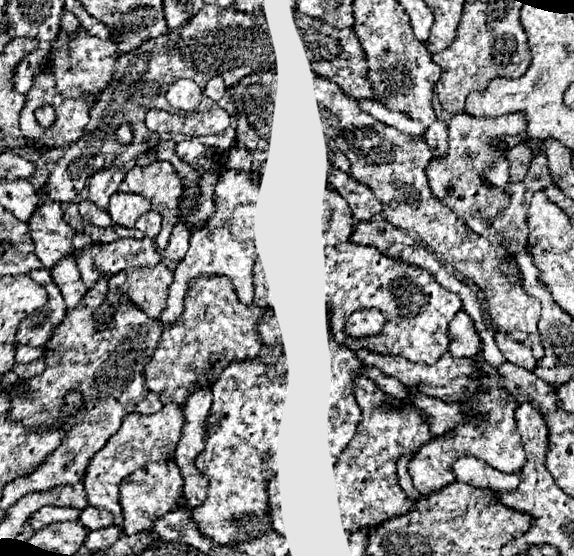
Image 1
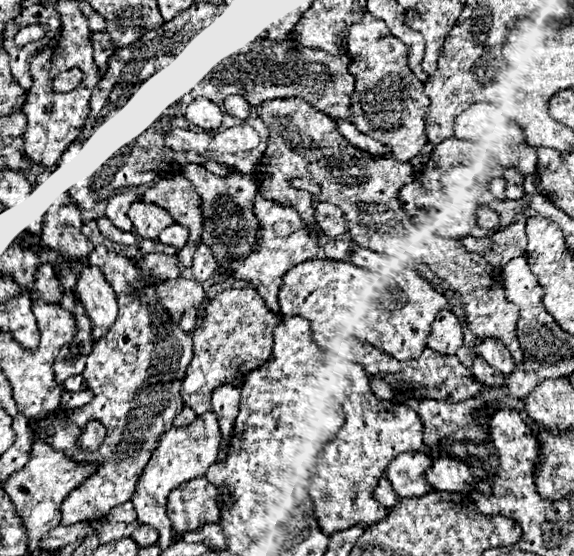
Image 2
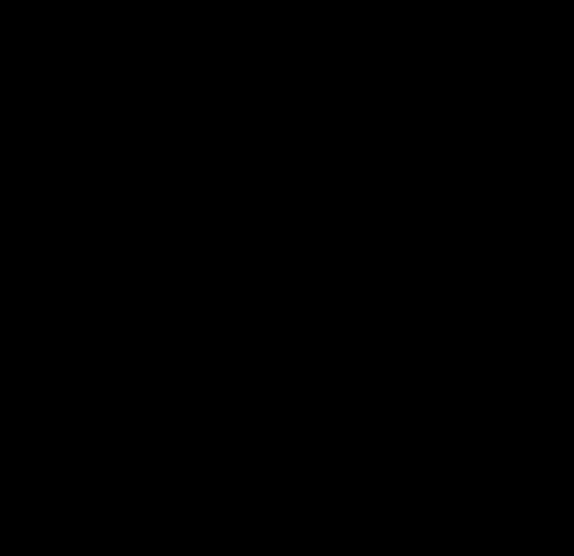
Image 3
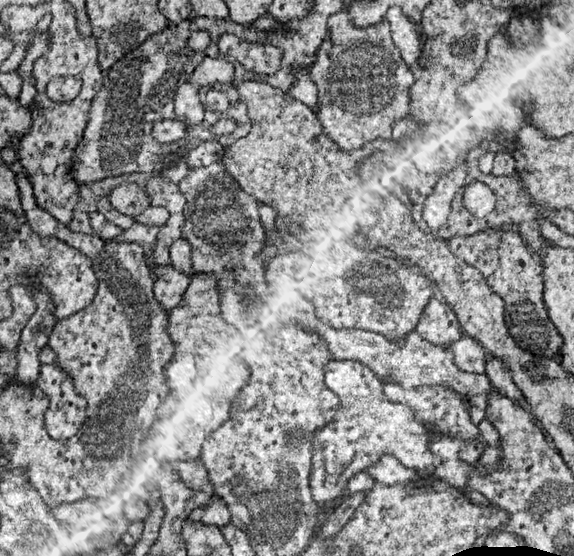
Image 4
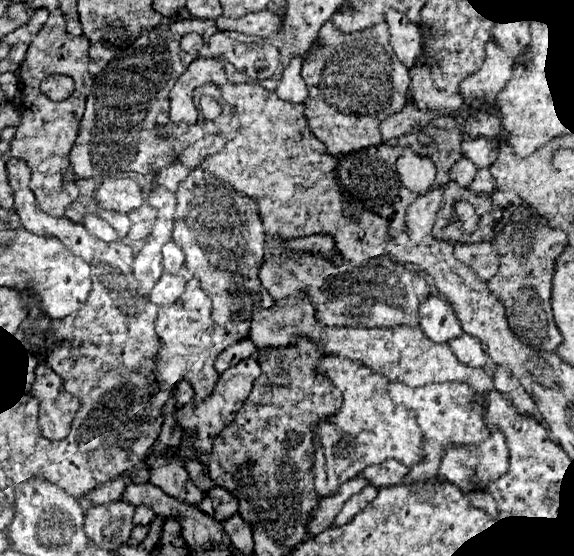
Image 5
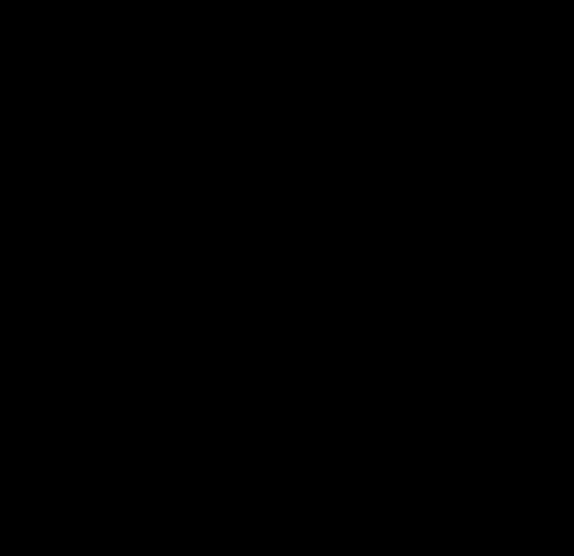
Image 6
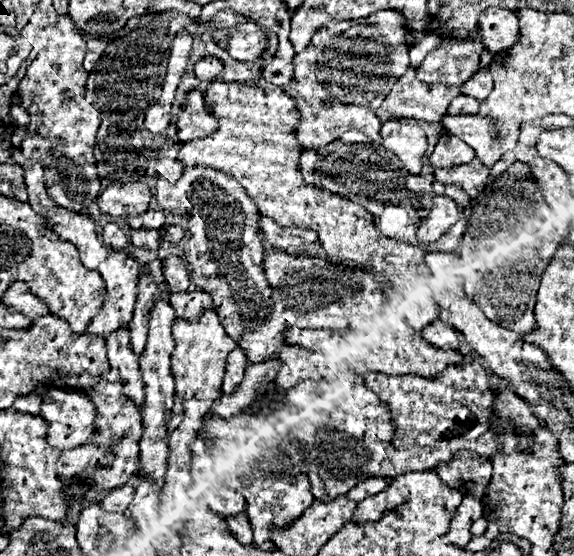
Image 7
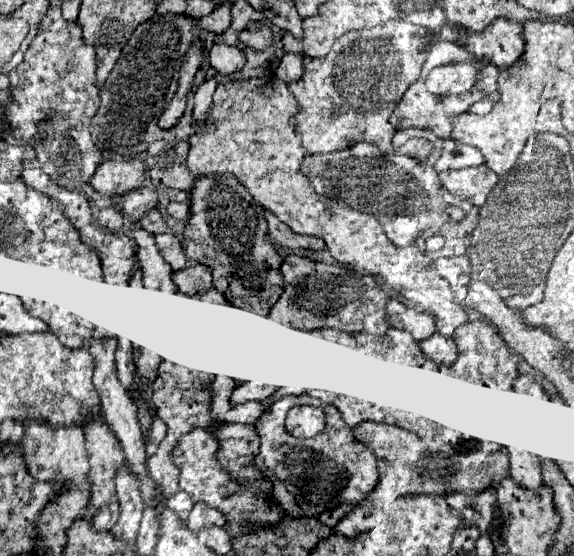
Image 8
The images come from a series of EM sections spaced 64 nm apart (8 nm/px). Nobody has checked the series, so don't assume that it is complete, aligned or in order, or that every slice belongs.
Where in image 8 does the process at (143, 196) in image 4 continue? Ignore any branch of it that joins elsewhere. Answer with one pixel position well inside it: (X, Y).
(113, 178)

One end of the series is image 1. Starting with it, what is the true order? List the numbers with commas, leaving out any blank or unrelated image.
1, 2, 4, 5, 7, 8

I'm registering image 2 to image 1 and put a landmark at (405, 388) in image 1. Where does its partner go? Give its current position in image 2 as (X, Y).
(389, 387)

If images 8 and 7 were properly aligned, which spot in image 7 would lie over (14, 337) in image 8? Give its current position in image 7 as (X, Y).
(26, 322)

